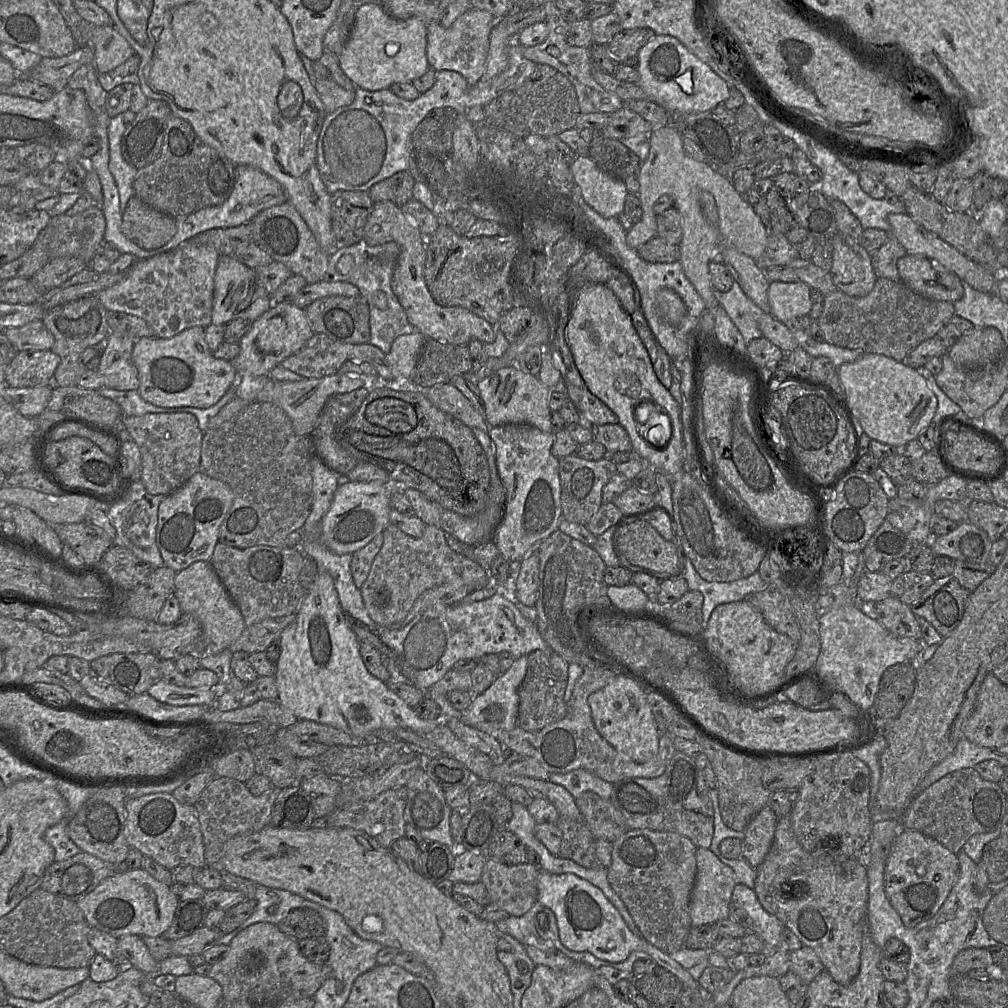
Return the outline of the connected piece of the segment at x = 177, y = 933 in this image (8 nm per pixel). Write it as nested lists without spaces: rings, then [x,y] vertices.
[[[202,899],[180,901],[170,927],[161,936],[174,941],[192,934],[204,927],[208,911]]]

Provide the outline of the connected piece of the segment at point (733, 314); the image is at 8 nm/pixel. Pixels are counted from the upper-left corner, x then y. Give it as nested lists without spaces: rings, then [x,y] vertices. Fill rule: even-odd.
[[[736,281],[728,292],[721,292],[713,287],[713,294],[747,345],[751,340],[763,337],[758,328],[758,322],[764,312],[747,297]]]

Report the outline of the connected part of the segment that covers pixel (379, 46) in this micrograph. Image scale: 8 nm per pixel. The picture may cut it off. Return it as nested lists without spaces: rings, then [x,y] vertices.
[[[364,4],[356,12],[350,36],[338,56],[340,67],[356,87],[368,91],[390,89],[394,83],[412,83],[430,68],[427,59],[427,25],[422,19],[412,17],[397,20],[389,16],[377,4]]]

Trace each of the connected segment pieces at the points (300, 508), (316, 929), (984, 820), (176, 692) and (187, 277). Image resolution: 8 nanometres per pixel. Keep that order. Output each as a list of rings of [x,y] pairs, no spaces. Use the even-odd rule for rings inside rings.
[[[251,402],[230,420],[222,423],[217,428],[208,428],[203,432],[199,471],[211,478],[225,483],[233,494],[233,503],[219,529],[219,542],[239,549],[245,549],[256,545],[284,546],[288,535],[303,527],[310,514],[312,505],[312,475],[310,471],[310,461],[314,456],[314,453],[309,448],[309,437],[310,435],[301,436],[296,434],[291,419],[280,406],[273,402]]]
[[[309,908],[290,910],[276,926],[283,934],[295,940],[305,938],[323,939],[326,932],[326,924],[322,917]]]
[[[963,768],[940,778],[916,795],[899,820],[901,829],[919,831],[957,855],[971,836],[999,830],[1006,813],[1006,794],[999,784],[983,779],[974,768]]]
[[[162,678],[148,689],[147,694],[159,702],[172,706],[212,705],[217,698],[215,688],[179,687]]]
[[[183,242],[168,252],[136,260],[121,281],[95,295],[107,311],[124,312],[144,319],[159,338],[171,338],[196,326],[206,328],[212,323],[214,277],[219,257],[214,246]]]

